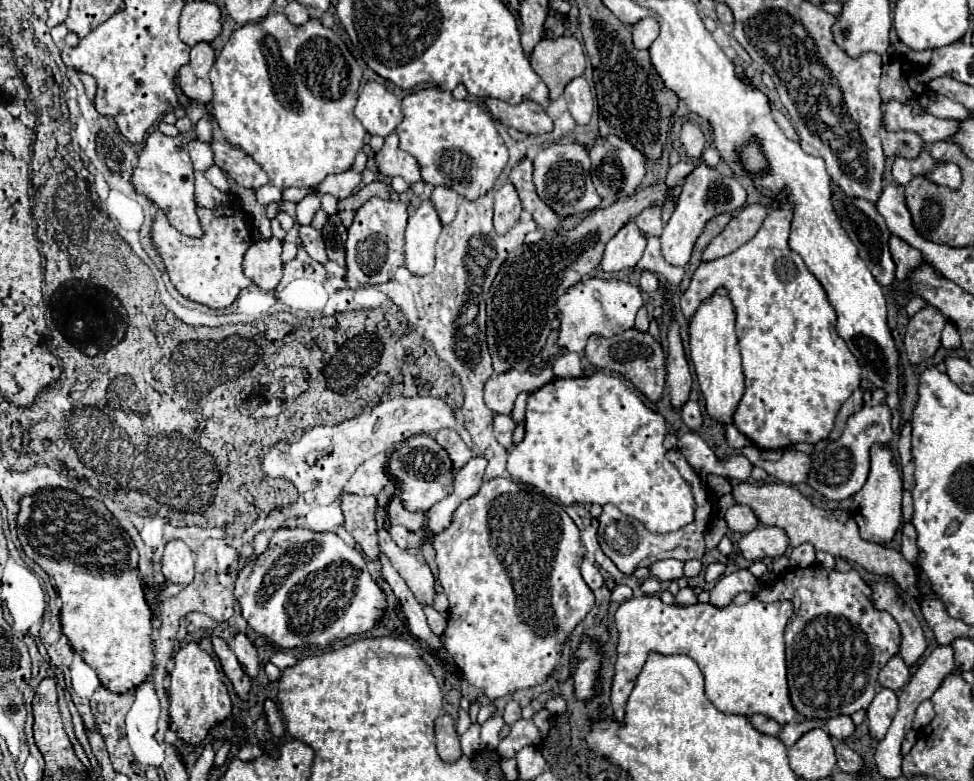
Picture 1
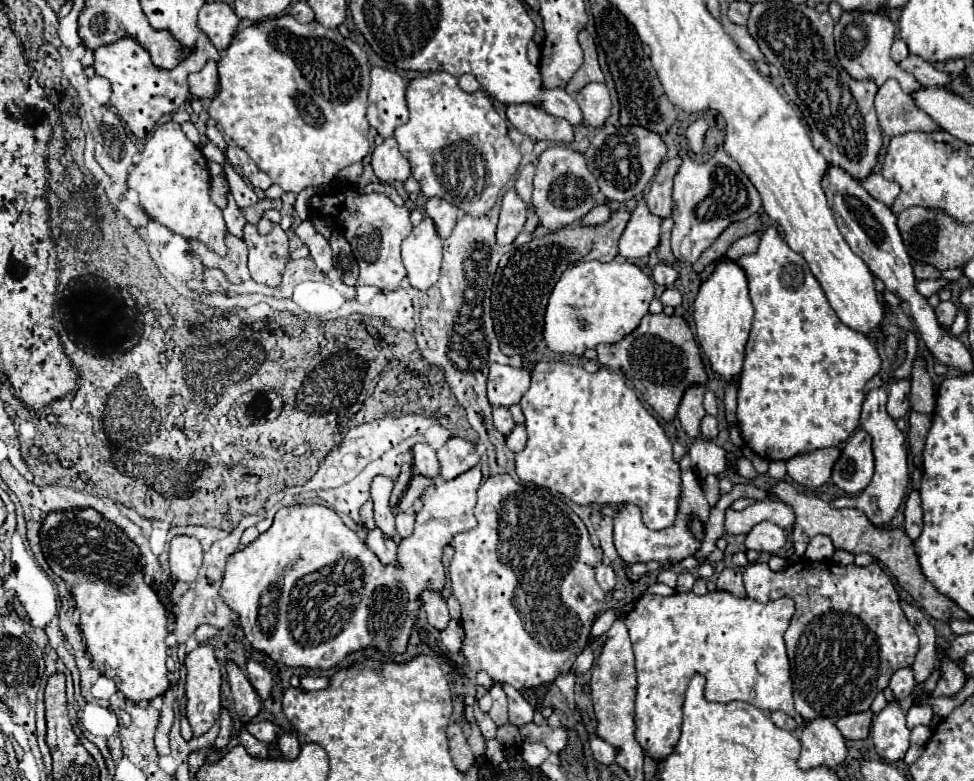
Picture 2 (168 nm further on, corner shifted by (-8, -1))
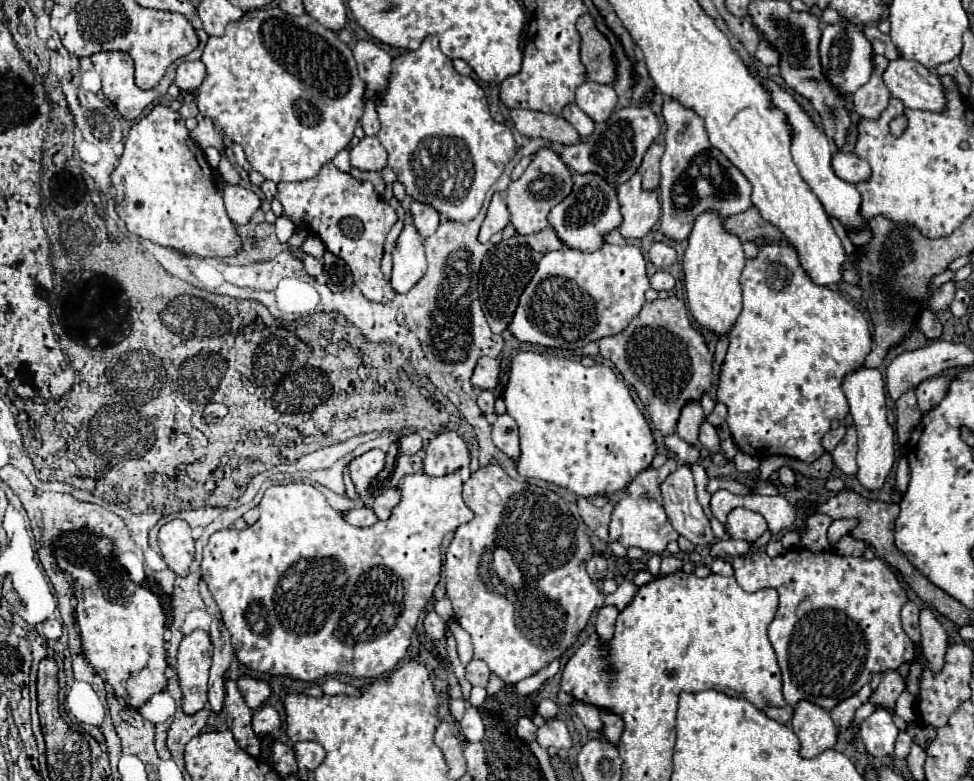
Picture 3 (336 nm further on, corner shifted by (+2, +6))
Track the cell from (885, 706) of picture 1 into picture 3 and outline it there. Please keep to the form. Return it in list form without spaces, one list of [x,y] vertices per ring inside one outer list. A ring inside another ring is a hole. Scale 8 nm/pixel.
[[[882,706],[876,708],[872,712],[872,716],[868,716],[860,724],[860,736],[864,740],[866,750],[872,756],[876,756],[876,758],[890,756],[894,752],[894,742],[898,736],[898,728],[894,724],[892,712]]]

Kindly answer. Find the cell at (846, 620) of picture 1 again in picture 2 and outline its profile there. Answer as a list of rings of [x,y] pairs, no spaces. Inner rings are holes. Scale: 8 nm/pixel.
[[[802,559],[782,571],[772,571],[768,563],[752,563],[744,569],[744,587],[748,597],[754,601],[774,601],[786,595],[796,603],[796,613],[784,641],[790,657],[796,711],[806,721],[816,717],[840,719],[850,713],[868,711],[876,693],[888,687],[892,673],[896,673],[900,667],[912,667],[914,663],[918,653],[918,635],[900,607],[900,595],[890,575],[878,563],[858,567]]]

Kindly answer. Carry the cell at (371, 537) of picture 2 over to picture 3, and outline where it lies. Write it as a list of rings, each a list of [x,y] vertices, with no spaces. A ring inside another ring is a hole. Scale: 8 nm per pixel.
[[[362,506],[362,508],[356,508],[356,510],[348,512],[346,522],[352,524],[352,526],[356,526],[356,528],[370,528],[370,526],[374,526],[378,522],[378,518],[374,516],[372,508]]]

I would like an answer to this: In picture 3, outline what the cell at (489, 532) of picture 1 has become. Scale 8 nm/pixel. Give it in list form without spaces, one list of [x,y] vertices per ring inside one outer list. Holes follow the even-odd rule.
[[[488,464],[480,470],[476,470],[468,482],[464,482],[464,504],[474,512],[474,518],[460,526],[454,532],[454,540],[446,550],[446,562],[444,562],[444,580],[446,580],[446,596],[450,598],[452,606],[454,606],[454,620],[462,626],[462,630],[466,630],[472,638],[474,644],[474,658],[476,660],[484,660],[490,668],[490,672],[494,672],[502,682],[506,684],[516,684],[532,674],[536,674],[540,668],[548,666],[554,658],[562,656],[580,636],[580,632],[584,630],[590,614],[594,612],[594,608],[604,606],[604,594],[594,586],[594,582],[590,580],[588,572],[586,572],[586,562],[592,558],[592,546],[590,546],[590,538],[586,534],[586,528],[582,524],[578,524],[578,520],[574,518],[574,514],[568,508],[568,502],[564,498],[560,498],[556,492],[540,488],[536,484],[528,484],[528,482],[520,482],[510,478],[502,466],[498,464]]]

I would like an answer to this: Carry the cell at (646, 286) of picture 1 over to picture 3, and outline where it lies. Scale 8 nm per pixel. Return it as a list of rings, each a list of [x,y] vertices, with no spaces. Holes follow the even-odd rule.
[[[654,242],[648,252],[648,258],[656,268],[668,268],[676,262],[676,250],[664,242]]]

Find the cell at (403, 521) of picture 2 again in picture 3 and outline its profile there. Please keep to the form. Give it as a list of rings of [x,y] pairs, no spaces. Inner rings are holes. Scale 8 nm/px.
[[[390,488],[386,490],[384,494],[378,494],[372,498],[370,506],[374,510],[374,514],[380,518],[380,520],[388,520],[394,506],[398,506],[398,500],[400,500],[400,490],[398,488]]]

